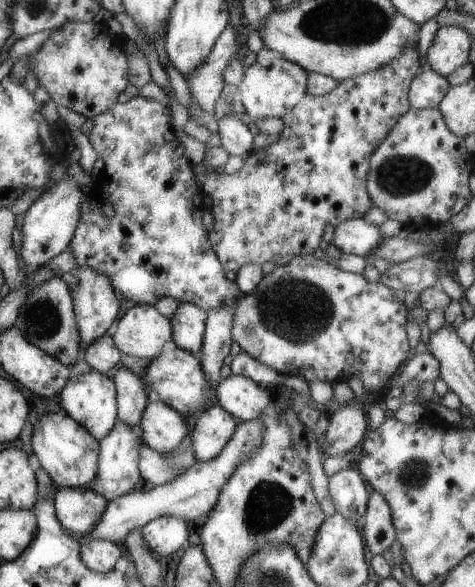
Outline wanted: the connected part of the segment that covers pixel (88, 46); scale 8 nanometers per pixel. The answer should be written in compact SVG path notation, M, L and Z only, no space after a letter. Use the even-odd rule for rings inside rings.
M99 18L66 22L30 56L28 71L34 72L39 86L44 87L56 106L66 106L86 119L96 118L114 108L120 93L129 85L125 42L124 34L114 34Z

